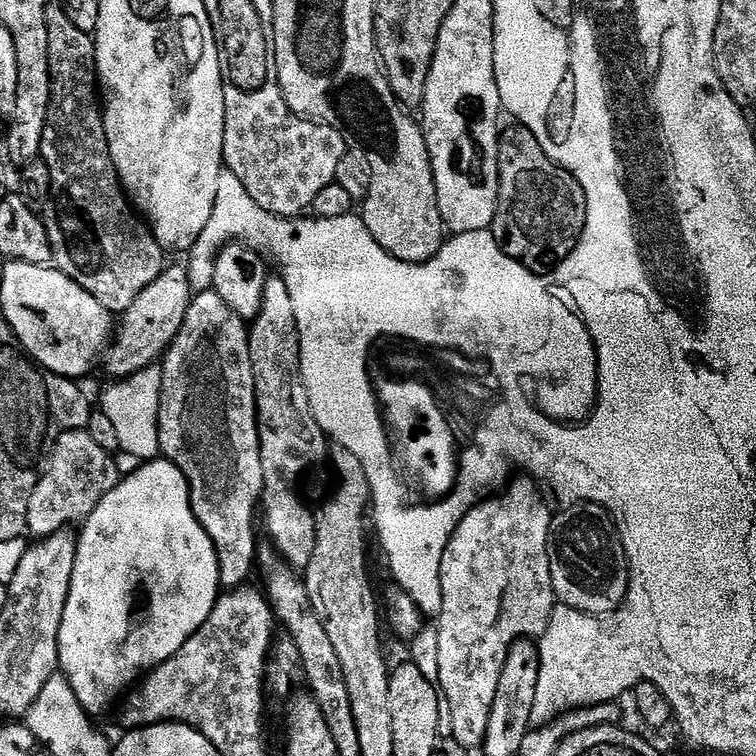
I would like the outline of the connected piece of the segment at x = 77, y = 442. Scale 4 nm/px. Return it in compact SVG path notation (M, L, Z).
M88 431L62 434L43 465L40 481L30 494L30 506L26 506L27 535L43 538L87 520L98 502L102 502L104 495L122 479L122 472L112 460L115 460L113 453L102 450Z

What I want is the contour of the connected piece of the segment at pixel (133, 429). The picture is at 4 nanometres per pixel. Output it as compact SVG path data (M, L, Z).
M153 366L142 370L138 374L128 376L112 385L104 392L98 404L99 411L110 418L114 431L118 434L121 449L136 459L136 462L155 460L161 455L160 451L160 395L162 394L163 367Z

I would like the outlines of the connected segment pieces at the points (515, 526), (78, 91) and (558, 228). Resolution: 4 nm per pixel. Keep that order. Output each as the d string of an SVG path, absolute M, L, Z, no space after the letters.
M531 478L520 479L524 480L518 481L516 485L513 483L507 490L501 491L491 498L484 498L477 502L464 515L462 522L458 522L458 526L442 554L442 564L440 566L442 610L438 617L438 623L435 625L435 630L438 634L438 678L440 679L438 691L446 702L450 702L451 739L453 741L457 740L464 748L479 749L483 745L486 726L490 726L490 710L494 706L494 694L498 694L498 678L502 678L502 666L506 666L508 647L519 640L543 636L546 626L550 626L552 612L558 606L556 591L552 589L550 558L548 557L548 531L552 525L553 513L551 511L548 512L549 501L546 499L545 493L538 487L536 481Z
M49 3L46 10L46 30L50 38L50 74L52 75L52 101L48 107L48 117L46 118L46 126L42 134L42 146L40 147L39 159L46 162L46 166L50 170L50 178L52 179L51 195L56 196L56 205L52 208L52 213L46 216L48 225L48 237L50 238L50 246L52 247L52 259L55 267L66 273L74 282L78 282L78 286L82 286L82 290L86 290L90 294L94 294L94 298L98 298L98 302L102 302L102 306L106 306L109 312L113 314L122 314L130 306L134 306L134 302L138 298L138 294L142 294L142 290L146 290L146 286L150 286L150 282L154 282L154 278L158 278L160 273L166 267L165 249L161 248L157 242L156 236L152 233L151 227L138 215L135 207L130 203L127 192L124 191L124 185L120 182L120 176L116 172L114 162L110 158L110 146L106 142L106 130L104 129L104 114L102 111L102 96L98 91L98 77L96 74L96 41L91 35L82 30L78 30L78 26L74 26L74 22L70 22L70 18L66 18L66 10L63 3Z
M505 127L500 133L498 146L500 193L496 217L490 231L495 236L498 246L511 260L515 260L519 267L540 274L545 270L555 269L556 265L564 261L578 246L580 235L586 226L586 194L576 177L553 162L546 154L546 150L538 146L538 138L534 138L529 128L512 127Z

